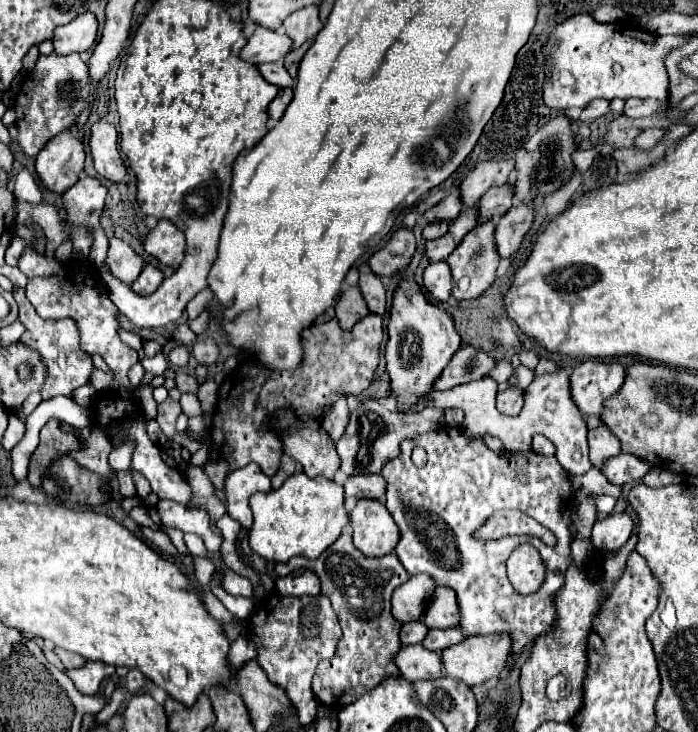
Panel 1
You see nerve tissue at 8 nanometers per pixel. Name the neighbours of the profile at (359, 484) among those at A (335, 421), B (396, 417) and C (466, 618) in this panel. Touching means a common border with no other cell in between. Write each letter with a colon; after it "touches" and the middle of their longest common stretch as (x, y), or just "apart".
A: apart
B: touches (365, 474)
C: touches (384, 485)

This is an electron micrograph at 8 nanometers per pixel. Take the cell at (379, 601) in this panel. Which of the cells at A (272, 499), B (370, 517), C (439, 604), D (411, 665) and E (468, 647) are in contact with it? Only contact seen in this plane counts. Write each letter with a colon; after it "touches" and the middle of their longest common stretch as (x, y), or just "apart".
A: touches (319, 555)
B: touches (361, 551)
C: apart
D: touches (395, 663)
E: apart

